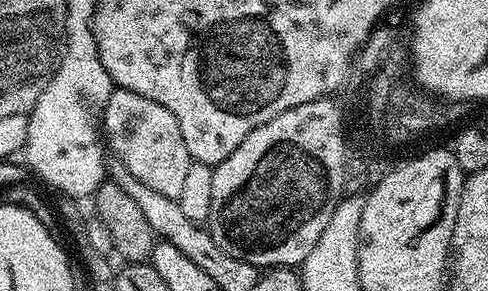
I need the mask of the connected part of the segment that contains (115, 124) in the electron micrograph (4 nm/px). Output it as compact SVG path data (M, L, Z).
M119 88L113 89L102 113L102 130L110 150L112 145L116 153L113 154L115 161L126 164L126 168L146 184L146 188L154 188L154 192L162 192L162 196L179 199L193 161L186 148L186 140L182 140L178 120L174 120L162 104L154 104L154 100L146 100L146 96Z

